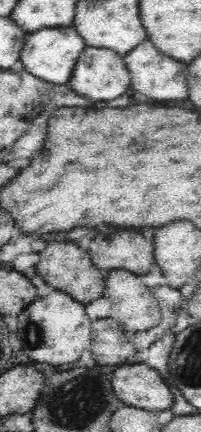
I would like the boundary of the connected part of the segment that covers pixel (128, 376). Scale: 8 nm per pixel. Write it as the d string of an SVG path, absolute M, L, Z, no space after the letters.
M145 363L117 366L111 384L115 396L127 406L145 411L169 410L173 396L161 376Z

